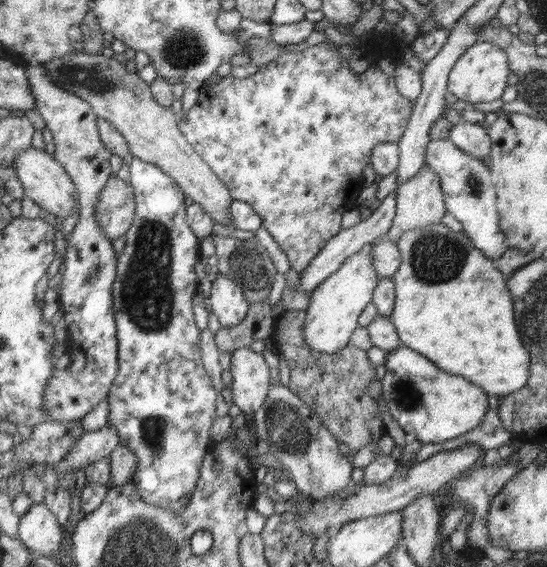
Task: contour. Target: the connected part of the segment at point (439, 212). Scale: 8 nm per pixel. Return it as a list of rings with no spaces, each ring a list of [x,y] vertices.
[[[424,163],[410,180],[397,186],[395,233],[442,224],[447,209],[439,176]]]

